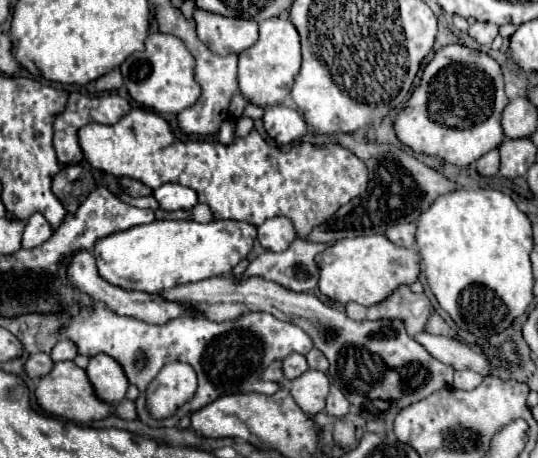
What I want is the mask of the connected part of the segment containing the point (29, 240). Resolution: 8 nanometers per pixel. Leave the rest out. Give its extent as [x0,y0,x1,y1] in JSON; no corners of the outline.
[21,214,53,248]

